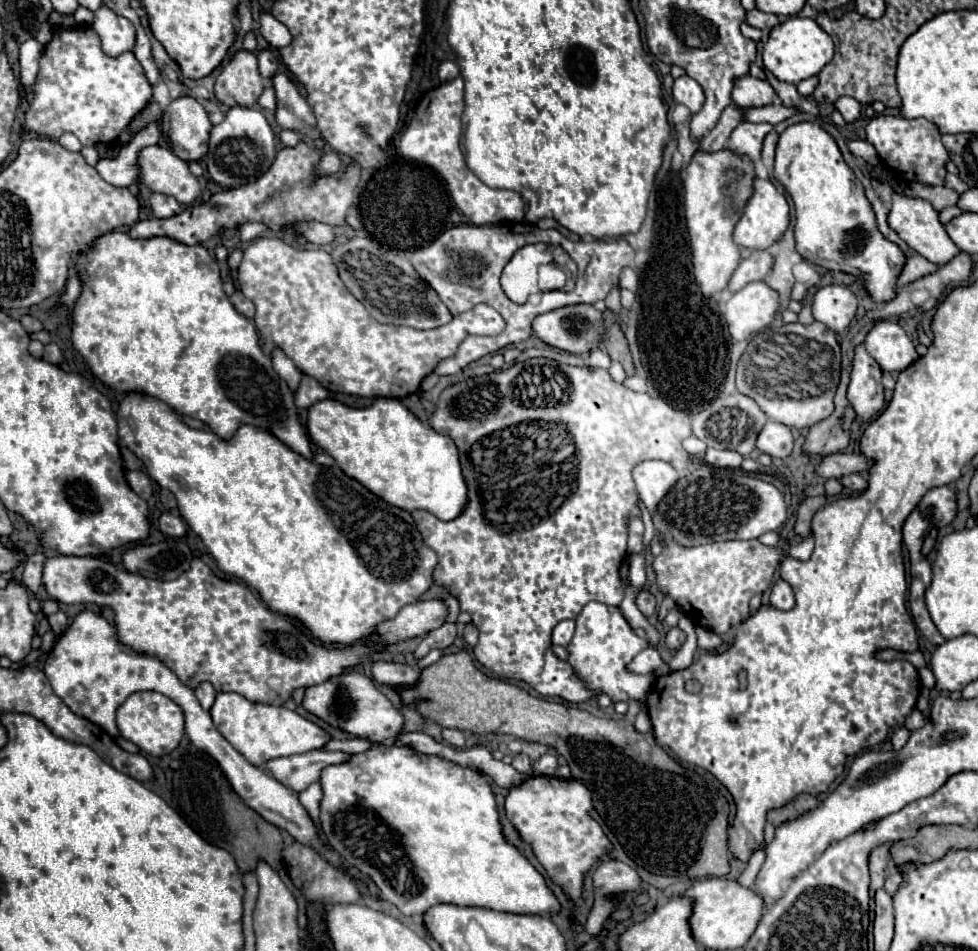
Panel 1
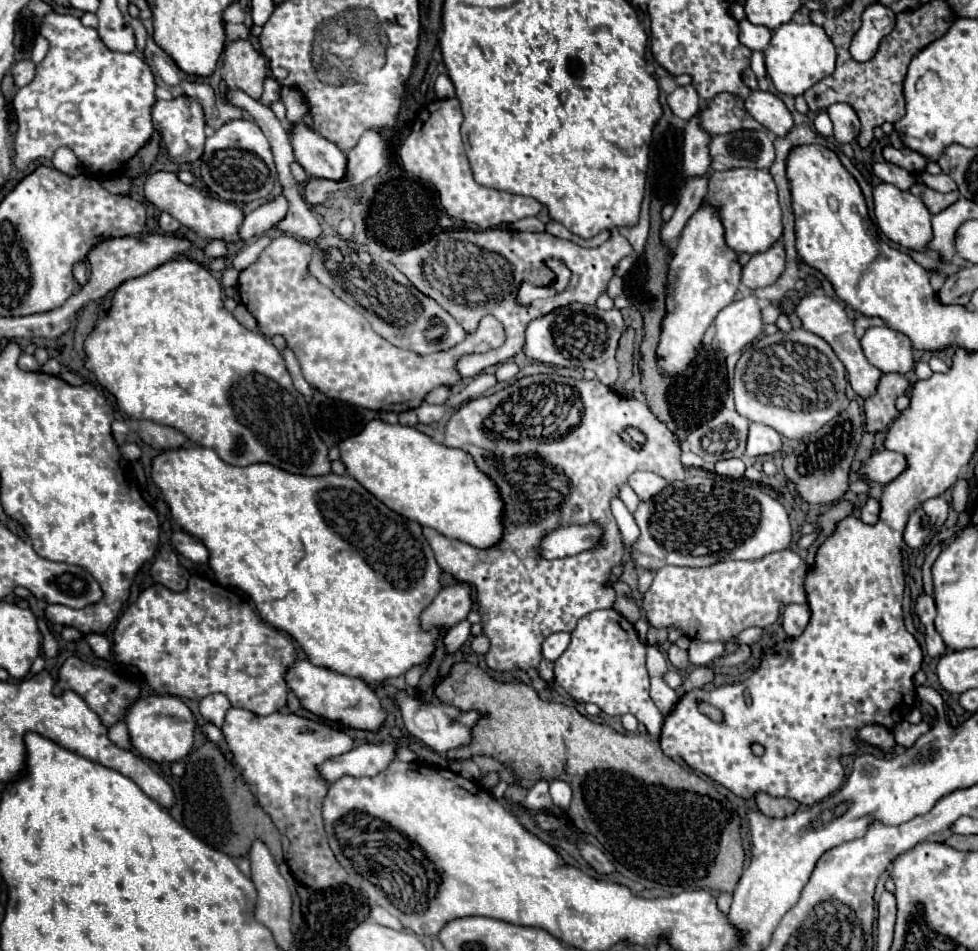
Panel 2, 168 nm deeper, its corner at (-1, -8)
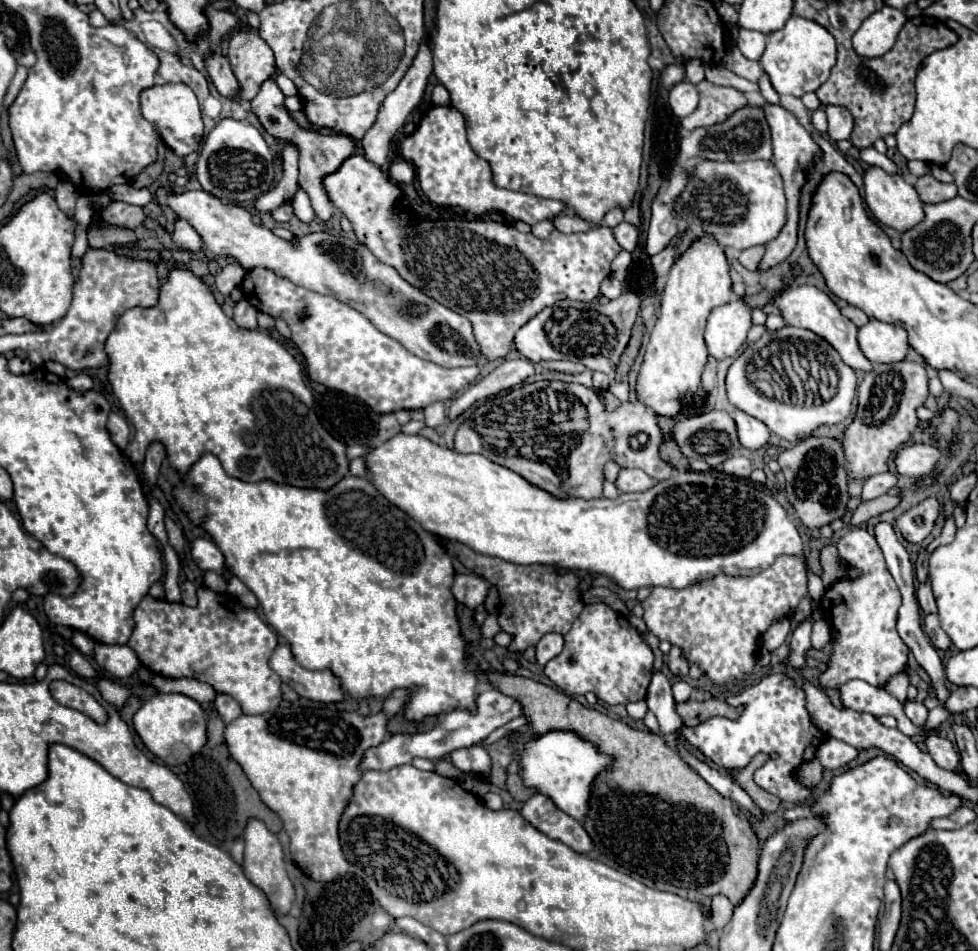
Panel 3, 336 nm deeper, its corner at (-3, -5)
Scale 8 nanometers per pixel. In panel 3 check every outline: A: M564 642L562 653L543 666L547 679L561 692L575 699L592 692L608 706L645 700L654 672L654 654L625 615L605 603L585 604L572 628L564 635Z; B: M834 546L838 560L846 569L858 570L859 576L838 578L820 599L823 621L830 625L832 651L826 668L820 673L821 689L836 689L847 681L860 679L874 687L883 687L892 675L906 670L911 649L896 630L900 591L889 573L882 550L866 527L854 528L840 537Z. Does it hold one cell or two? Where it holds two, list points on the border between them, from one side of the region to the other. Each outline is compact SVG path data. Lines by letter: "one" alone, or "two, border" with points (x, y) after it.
A: one
B: one

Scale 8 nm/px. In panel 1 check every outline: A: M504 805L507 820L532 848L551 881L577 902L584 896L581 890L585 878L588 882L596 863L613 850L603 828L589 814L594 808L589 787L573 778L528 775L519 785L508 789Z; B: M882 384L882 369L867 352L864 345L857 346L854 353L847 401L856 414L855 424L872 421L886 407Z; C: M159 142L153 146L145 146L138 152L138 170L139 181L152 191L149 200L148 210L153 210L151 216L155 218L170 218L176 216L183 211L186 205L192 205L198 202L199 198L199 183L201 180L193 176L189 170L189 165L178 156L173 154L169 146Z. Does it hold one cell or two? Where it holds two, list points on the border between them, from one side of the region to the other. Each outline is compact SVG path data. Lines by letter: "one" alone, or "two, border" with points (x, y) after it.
A: one
B: one
C: two, border (152, 193), (159, 192), (172, 195), (184, 206)

